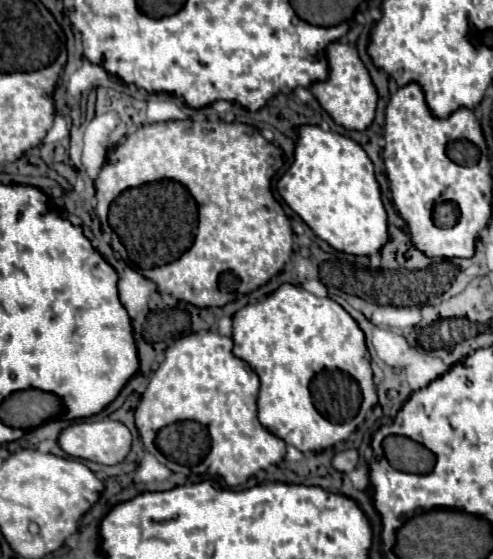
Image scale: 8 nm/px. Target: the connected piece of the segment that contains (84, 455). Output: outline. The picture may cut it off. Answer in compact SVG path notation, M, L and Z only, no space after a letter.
M110 418L74 422L66 426L58 436L58 444L68 456L98 462L98 464L120 464L130 450L130 442L132 442L130 430L122 422L116 422Z

